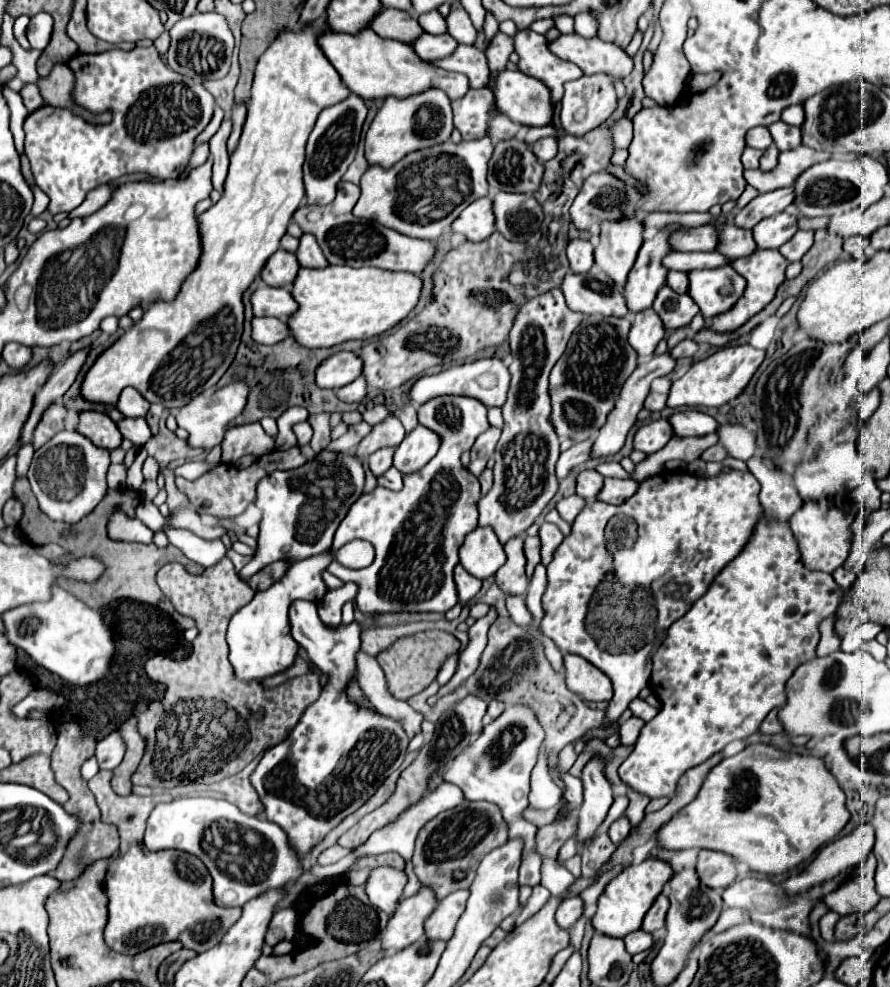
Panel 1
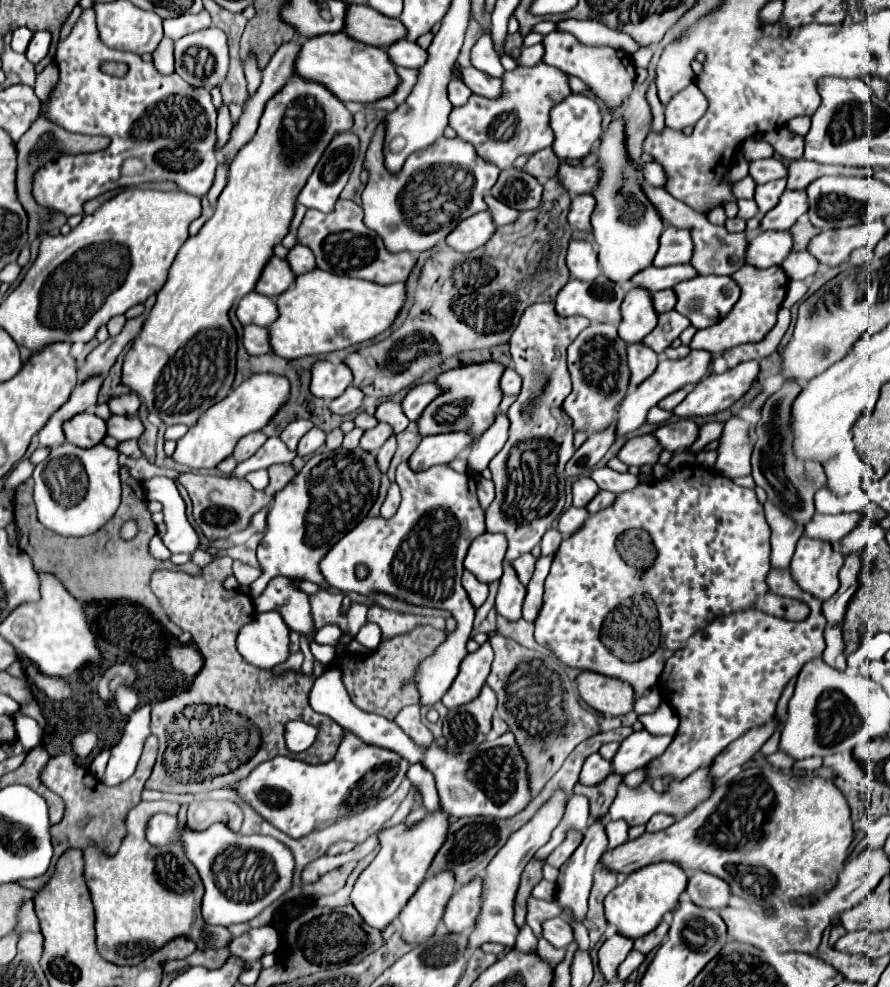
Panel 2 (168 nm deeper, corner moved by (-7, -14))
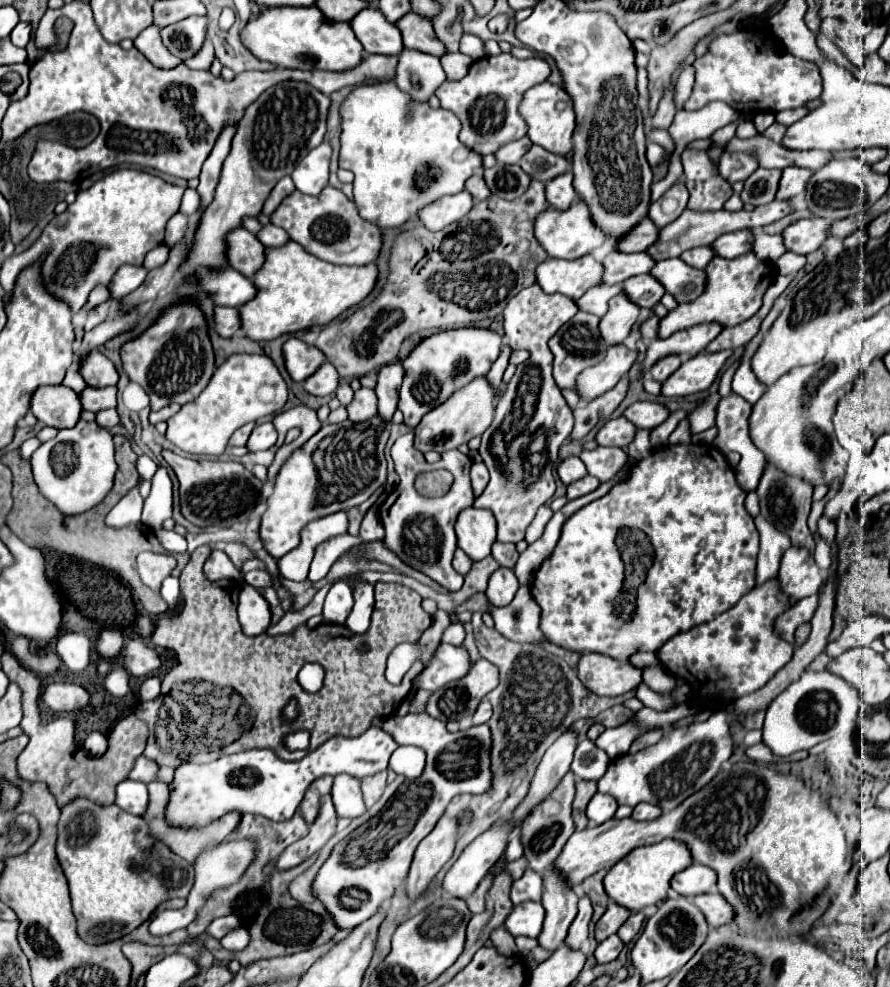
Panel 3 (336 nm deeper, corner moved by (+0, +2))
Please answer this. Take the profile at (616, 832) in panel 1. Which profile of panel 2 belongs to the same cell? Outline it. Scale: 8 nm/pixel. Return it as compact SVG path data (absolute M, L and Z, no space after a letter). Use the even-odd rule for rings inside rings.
M608 820L608 846L618 848L628 842L628 824L624 820Z

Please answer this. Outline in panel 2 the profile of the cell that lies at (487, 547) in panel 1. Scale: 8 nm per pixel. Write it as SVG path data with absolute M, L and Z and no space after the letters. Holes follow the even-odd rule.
M484 532L478 536L466 554L464 566L484 584L496 582L502 576L502 562L506 554L506 540L500 534Z

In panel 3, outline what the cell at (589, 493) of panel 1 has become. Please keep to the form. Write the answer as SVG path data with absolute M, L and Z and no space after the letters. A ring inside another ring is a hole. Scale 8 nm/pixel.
M569 456L569 458L565 458L565 460L559 464L557 474L559 474L561 482L563 482L565 486L569 486L571 482L581 480L583 476L587 476L587 468L585 468L585 464L583 464L577 456Z

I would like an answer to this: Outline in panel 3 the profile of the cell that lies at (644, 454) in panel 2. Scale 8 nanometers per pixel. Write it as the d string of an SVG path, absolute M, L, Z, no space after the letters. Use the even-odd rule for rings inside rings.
M621 416L621 418L613 418L613 420L605 422L599 428L595 440L597 440L599 446L619 446L619 448L623 448L633 440L635 432L637 432L637 428Z

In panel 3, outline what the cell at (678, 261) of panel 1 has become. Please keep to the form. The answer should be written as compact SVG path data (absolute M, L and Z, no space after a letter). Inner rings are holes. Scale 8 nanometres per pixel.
M609 252L603 258L603 280L605 284L623 284L627 278L637 274L647 274L649 268L653 268L655 260L647 256L645 252L639 254L621 254L621 252Z

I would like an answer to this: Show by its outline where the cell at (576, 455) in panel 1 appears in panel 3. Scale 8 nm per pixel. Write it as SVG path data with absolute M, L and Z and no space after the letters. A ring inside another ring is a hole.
M623 378L615 388L611 388L609 392L601 394L599 398L579 408L575 412L575 428L571 432L571 438L583 438L591 428L607 420L613 414L613 410L619 406L619 402L625 398L627 390L629 390L629 378Z

